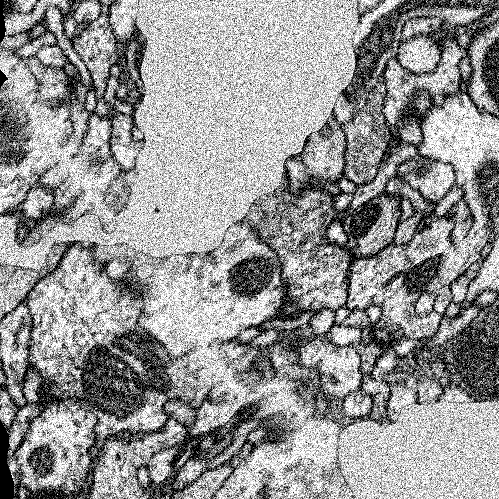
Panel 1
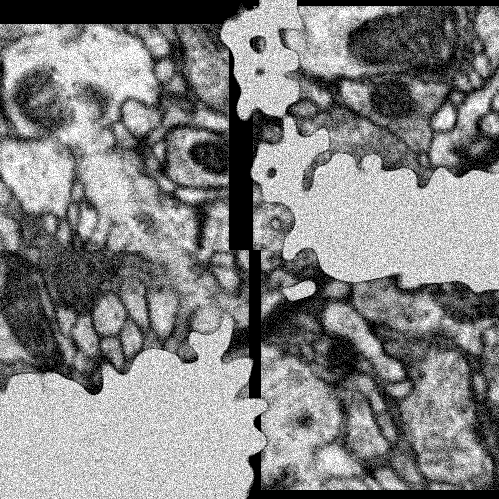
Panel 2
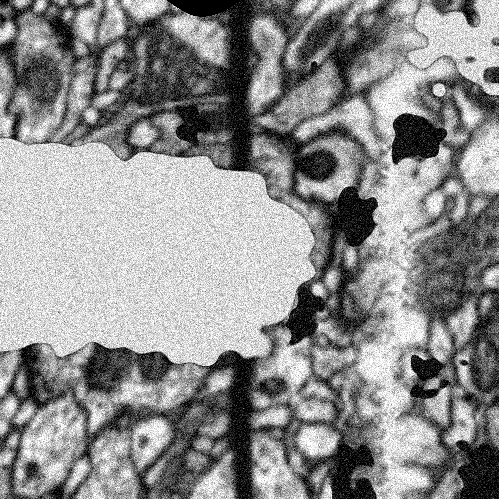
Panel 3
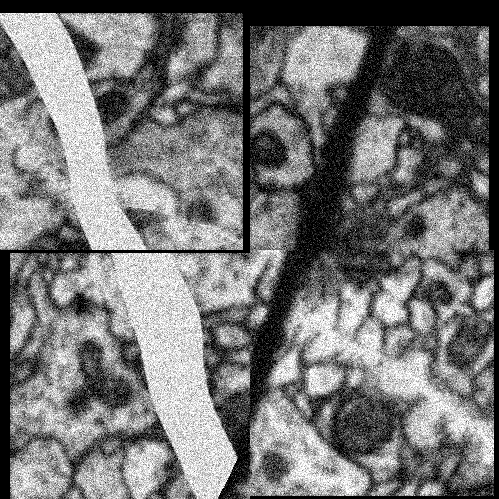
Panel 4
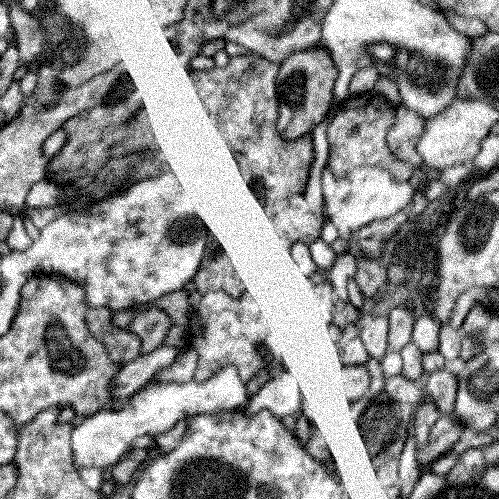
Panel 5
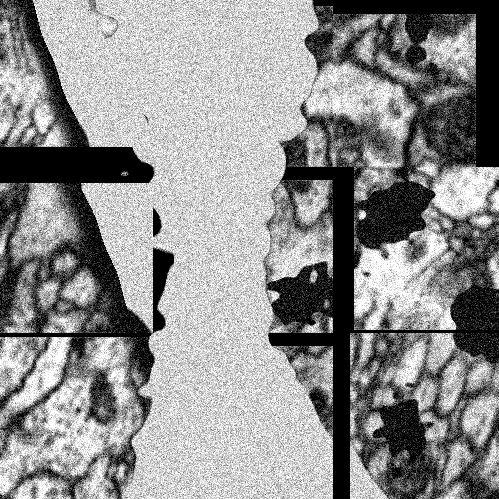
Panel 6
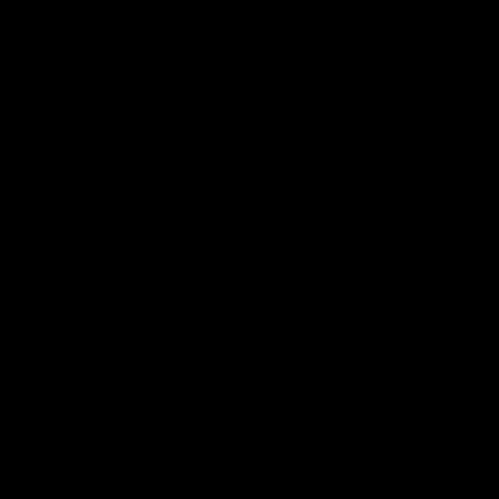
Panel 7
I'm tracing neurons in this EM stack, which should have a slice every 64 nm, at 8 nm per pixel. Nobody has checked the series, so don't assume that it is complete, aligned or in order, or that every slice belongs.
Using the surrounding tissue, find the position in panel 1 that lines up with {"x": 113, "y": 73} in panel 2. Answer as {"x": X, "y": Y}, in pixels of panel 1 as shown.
{"x": 457, "y": 143}

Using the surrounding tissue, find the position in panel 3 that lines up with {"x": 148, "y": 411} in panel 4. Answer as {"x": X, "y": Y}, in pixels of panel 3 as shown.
{"x": 171, "y": 392}

